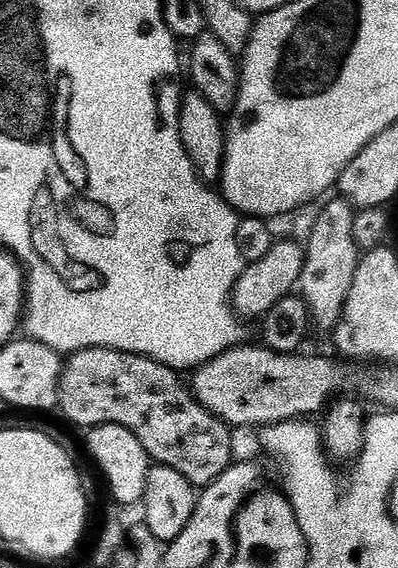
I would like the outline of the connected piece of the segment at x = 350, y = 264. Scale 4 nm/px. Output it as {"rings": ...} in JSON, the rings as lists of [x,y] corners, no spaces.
{"rings":[[[335,197],[331,203],[325,203],[321,204],[321,206],[323,205],[322,212],[314,219],[314,228],[310,231],[310,240],[305,240],[304,243],[306,264],[302,270],[302,275],[298,279],[298,287],[300,288],[301,299],[306,303],[307,309],[310,311],[311,324],[315,328],[318,326],[320,330],[330,333],[342,322],[344,305],[348,301],[348,293],[352,289],[352,281],[356,281],[360,250],[352,233],[352,223],[356,214],[354,204],[341,197]]]}

